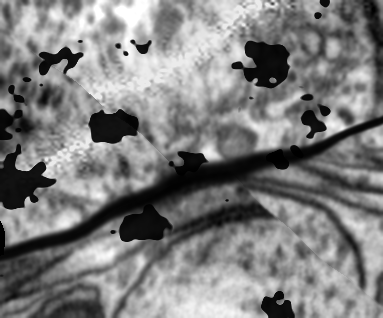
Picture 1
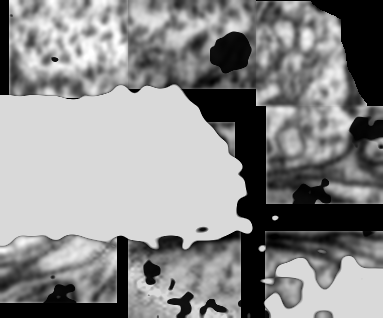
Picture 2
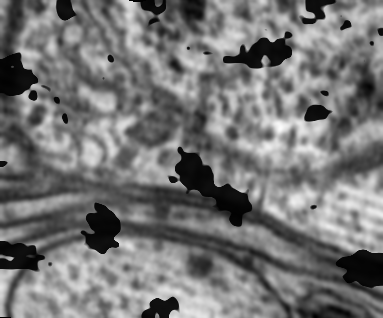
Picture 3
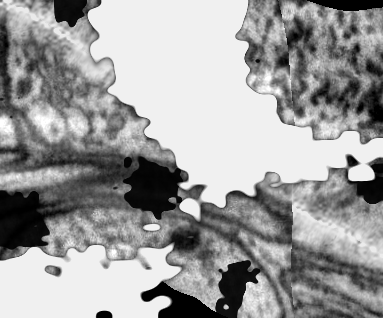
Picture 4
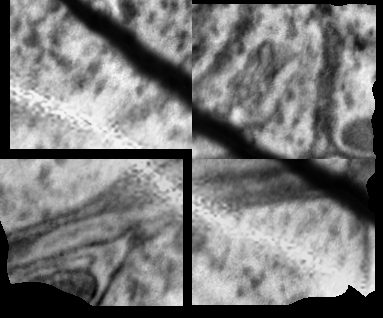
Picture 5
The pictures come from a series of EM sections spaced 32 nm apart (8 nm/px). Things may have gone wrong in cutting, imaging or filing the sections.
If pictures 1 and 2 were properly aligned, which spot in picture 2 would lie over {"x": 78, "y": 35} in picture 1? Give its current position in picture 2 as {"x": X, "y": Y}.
{"x": 102, "y": 10}

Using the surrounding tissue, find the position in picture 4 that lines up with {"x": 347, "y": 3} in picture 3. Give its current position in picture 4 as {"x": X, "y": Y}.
{"x": 361, "y": 30}

